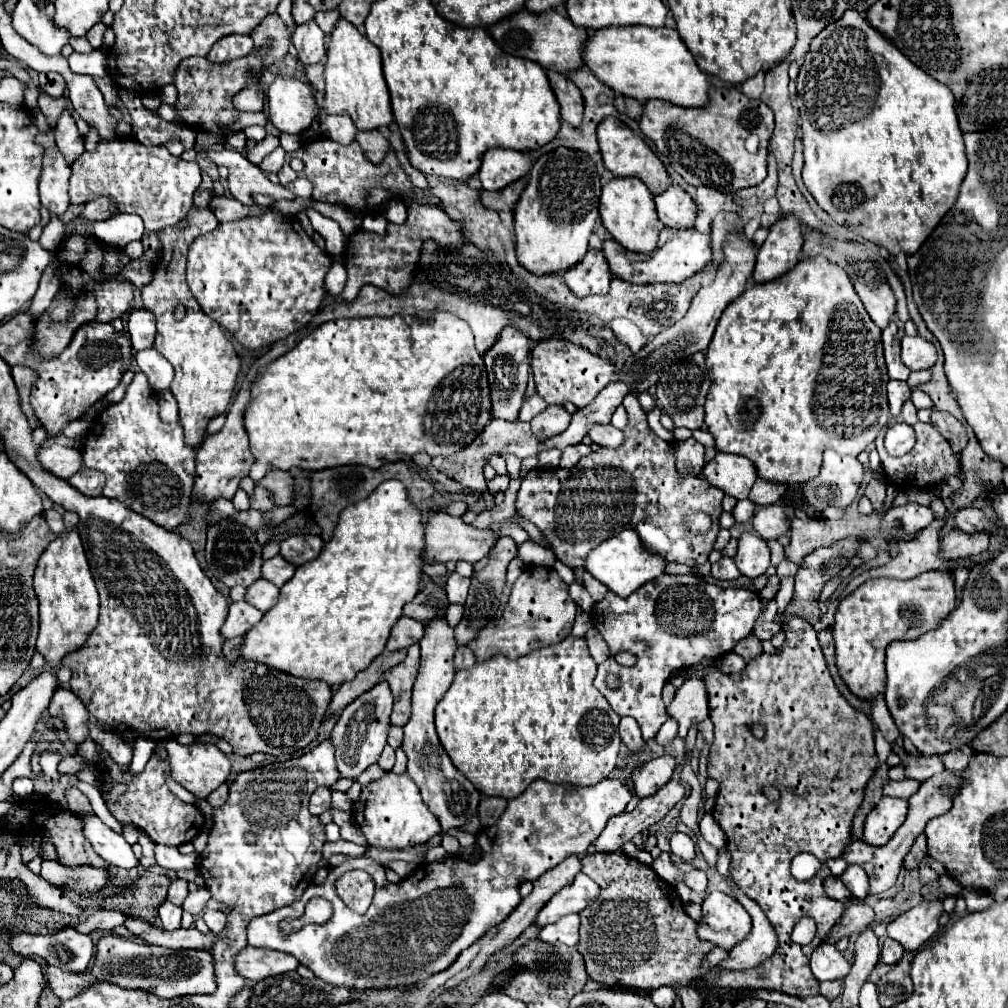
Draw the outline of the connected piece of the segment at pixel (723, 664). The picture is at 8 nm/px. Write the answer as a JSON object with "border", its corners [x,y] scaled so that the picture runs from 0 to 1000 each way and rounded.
{"border":[[[726,646],[726,648],[720,648],[718,652],[712,652],[710,662],[720,670],[728,670],[728,668],[736,668],[740,664],[740,656]]]}

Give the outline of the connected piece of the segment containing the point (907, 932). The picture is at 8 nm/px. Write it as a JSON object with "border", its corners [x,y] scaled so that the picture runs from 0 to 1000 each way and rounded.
{"border":[[[917,892],[881,918],[881,930],[895,936],[899,943],[911,943],[931,924],[935,906],[935,892]]]}

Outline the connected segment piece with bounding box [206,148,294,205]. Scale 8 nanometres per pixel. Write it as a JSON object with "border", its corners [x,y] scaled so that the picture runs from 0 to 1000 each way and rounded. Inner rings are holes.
{"border":[[[222,147],[218,150],[209,149],[204,154],[215,165],[222,165],[228,170],[226,189],[242,203],[250,203],[252,201],[250,193],[254,193],[254,191],[268,193],[272,197],[290,197],[292,195],[292,191],[288,191],[280,184],[272,184],[270,180],[266,180],[264,174],[258,170],[258,166],[250,164],[236,150]]]}

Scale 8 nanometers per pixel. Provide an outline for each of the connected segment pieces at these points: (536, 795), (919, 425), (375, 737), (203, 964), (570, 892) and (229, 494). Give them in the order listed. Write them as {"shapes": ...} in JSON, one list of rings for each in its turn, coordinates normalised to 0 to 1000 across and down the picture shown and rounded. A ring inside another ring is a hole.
{"shapes":[[[[534,773],[526,777],[526,781],[518,789],[504,793],[504,801],[492,818],[482,820],[474,826],[472,840],[478,846],[470,854],[462,854],[458,850],[448,848],[442,854],[419,856],[407,870],[399,872],[397,876],[387,876],[381,868],[381,860],[367,850],[343,854],[327,862],[327,868],[321,878],[308,878],[302,884],[302,888],[290,898],[252,910],[244,920],[246,938],[290,945],[300,957],[310,961],[315,971],[327,977],[339,977],[347,981],[387,981],[397,977],[413,977],[417,973],[423,973],[431,965],[437,965],[442,959],[446,959],[460,941],[464,941],[470,934],[474,934],[474,930],[478,930],[478,926],[500,914],[518,894],[516,878],[520,874],[532,874],[567,846],[581,846],[583,840],[601,820],[603,813],[607,809],[617,807],[625,793],[627,785],[615,773],[597,773],[589,781],[550,779]],[[351,862],[363,864],[373,876],[371,894],[361,908],[347,904],[333,886],[333,874],[343,864]],[[310,890],[319,890],[329,896],[329,910],[325,912],[325,916],[302,918],[298,924],[282,928],[278,922],[278,914],[284,910],[298,910],[302,906],[304,894],[308,894]]],[[[899,398],[899,402],[895,404],[895,410],[893,410],[891,414],[885,414],[885,416],[881,418],[881,422],[871,430],[871,434],[869,434],[867,439],[869,439],[869,445],[871,445],[871,449],[873,449],[875,467],[877,467],[877,471],[879,471],[885,479],[889,479],[889,473],[895,471],[897,475],[905,477],[907,483],[921,485],[921,483],[933,481],[937,475],[940,475],[940,473],[944,473],[944,471],[948,471],[948,473],[954,471],[952,453],[942,445],[942,439],[940,439],[923,420],[911,418],[911,414],[909,414],[909,404],[907,404],[905,398]],[[889,420],[901,420],[901,422],[909,428],[909,441],[907,441],[907,445],[905,445],[903,449],[895,451],[895,453],[883,453],[881,447],[877,445],[877,432],[879,432],[879,428],[881,428],[881,424],[885,424],[885,422],[889,422]]],[[[377,676],[367,686],[359,688],[353,695],[349,695],[339,707],[329,725],[329,735],[333,739],[333,757],[339,771],[353,773],[359,769],[369,757],[375,757],[379,743],[385,737],[387,723],[387,705],[389,705],[389,688],[383,676]]],[[[105,928],[95,938],[95,949],[85,965],[65,965],[52,957],[46,959],[46,975],[60,989],[67,991],[77,987],[81,979],[87,979],[93,971],[107,971],[125,981],[145,981],[161,991],[179,987],[208,987],[214,981],[212,947],[206,941],[165,941],[159,938],[135,936],[117,928]]],[[[575,865],[565,880],[556,882],[552,890],[538,900],[538,904],[534,906],[532,918],[540,920],[563,906],[575,906],[577,902],[581,902],[585,894],[589,894],[589,890],[593,890],[593,886],[595,886],[595,880],[585,870]]],[[[274,340],[274,342],[270,342],[270,346],[264,352],[260,352],[248,364],[248,368],[242,374],[240,386],[236,388],[236,392],[234,392],[234,396],[232,396],[226,412],[224,412],[224,420],[222,420],[220,428],[214,430],[214,432],[206,432],[204,438],[200,439],[200,443],[196,445],[196,449],[194,449],[194,475],[192,475],[192,487],[190,487],[194,495],[202,495],[202,497],[212,497],[212,495],[218,495],[218,493],[230,495],[234,485],[236,485],[236,479],[240,477],[240,473],[246,471],[246,467],[252,459],[252,451],[246,445],[246,430],[244,430],[244,424],[242,424],[242,408],[244,408],[244,404],[248,402],[248,396],[250,396],[248,380],[252,380],[258,366],[264,364],[266,360],[274,358],[280,352],[280,348],[286,348],[286,346],[278,346],[278,340]]]]}

